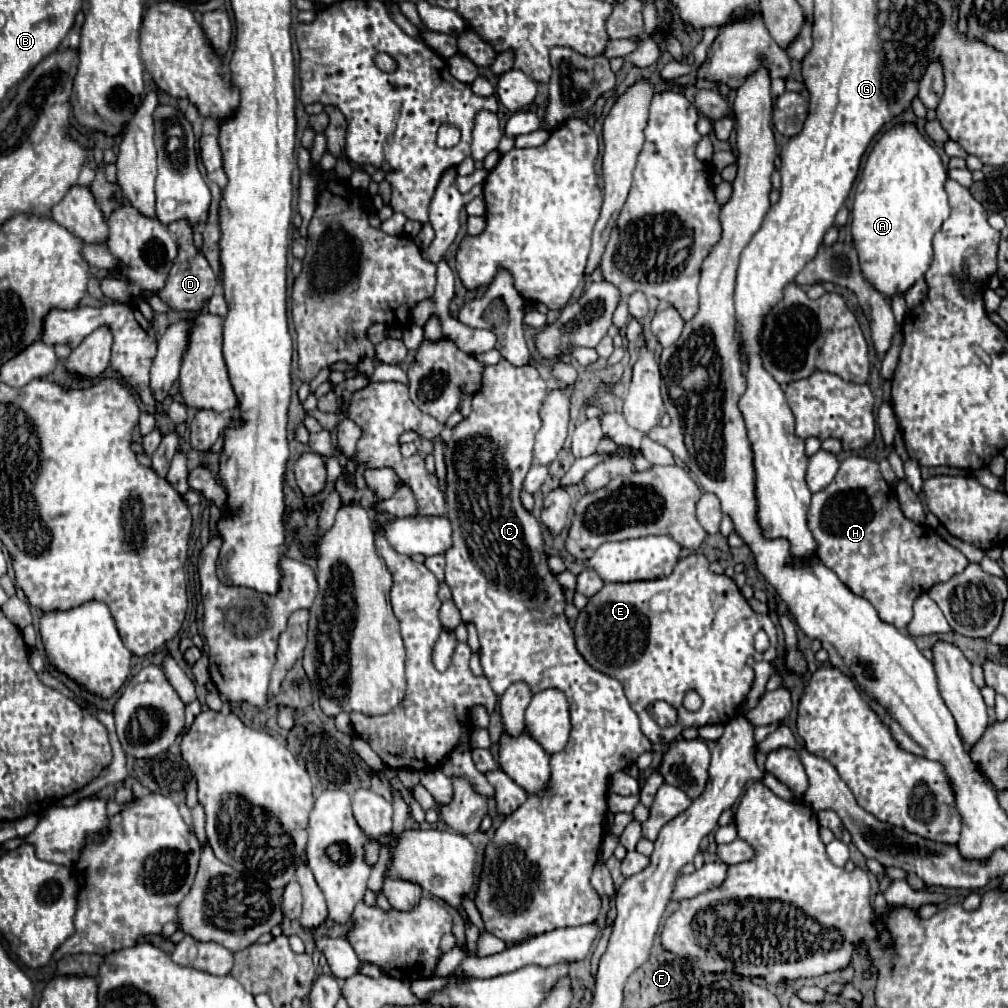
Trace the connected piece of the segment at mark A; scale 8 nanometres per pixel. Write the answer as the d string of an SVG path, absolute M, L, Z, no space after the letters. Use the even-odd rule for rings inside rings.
M912 122L886 130L868 154L854 194L850 228L864 276L868 276L868 280L886 296L892 296L898 290L906 292L928 270L928 264L932 262L932 236L950 216L944 190L946 178L948 176L942 158Z

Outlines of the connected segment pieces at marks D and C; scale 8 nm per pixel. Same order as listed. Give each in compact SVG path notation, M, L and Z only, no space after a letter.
M180 220L176 224L170 224L168 230L176 236L178 242L178 258L176 264L172 266L172 272L168 276L168 284L164 290L158 292L158 296L172 308L172 310L180 310L180 312L196 312L204 306L204 302L216 292L216 276L212 272L212 268L208 266L206 258L202 254L198 254L194 240L192 240L192 228Z
M504 358L500 360L500 364L496 366L486 366L484 368L484 392L480 392L480 396L474 396L472 398L472 414L462 420L454 430L452 430L452 436L450 440L446 442L446 468L448 468L448 474L446 474L446 504L448 504L448 518L452 522L452 528L454 528L454 546L444 554L446 558L446 584L450 586L452 590L452 600L454 604L458 606L460 614L462 614L462 620L464 622L474 622L476 624L476 630L478 630L478 638L480 638L480 646L482 646L482 656L480 656L480 662L482 662L482 668L484 668L484 674L492 686L492 690L496 692L496 696L502 696L504 690L512 684L512 682L518 682L518 680L524 680L532 686L532 692L540 692L544 688L560 688L566 696L568 696L568 702L570 702L570 718L572 718L572 732L570 732L570 740L566 744L566 748L558 754L552 754L550 756L550 780L546 784L544 790L536 792L536 794L530 794L528 800L518 808L514 810L512 814L508 814L504 818L504 822L500 824L500 828L496 830L492 842L486 846L486 856L484 856L484 870L482 870L482 878L480 878L480 886L478 886L478 892L476 892L476 908L480 910L482 914L482 920L486 924L486 930L488 932L494 932L494 936L498 936L500 940L504 940L506 944L516 944L520 940L526 940L528 936L536 936L536 934L544 934L544 932L550 932L550 930L556 930L556 928L566 928L566 926L582 926L582 924L590 924L596 920L598 912L600 912L600 896L594 892L594 888L590 886L590 874L592 874L592 868L596 864L596 852L598 852L598 846L604 838L604 816L608 812L608 806L606 806L606 790L608 790L608 780L614 772L618 770L624 770L628 764L636 762L636 758L650 750L650 740L642 734L640 730L640 720L636 716L636 712L630 708L624 692L622 692L622 684L608 676L608 674L602 674L598 670L594 670L586 660L584 656L576 650L576 644L574 644L574 632L568 624L568 618L564 614L564 608L566 608L566 596L564 596L564 590L562 586L558 584L558 578L556 574L550 570L548 566L548 556L544 552L544 538L542 538L542 528L538 524L538 520L522 506L520 502L520 490L522 490L522 482L524 482L524 476L526 472L530 470L530 460L532 460L532 446L534 446L534 436L536 432L540 430L542 426L542 418L540 418L540 408L544 404L544 398L548 396L548 390L546 390L546 382L540 378L538 370L532 366L532 364L526 364L526 366L512 366L508 364Z

